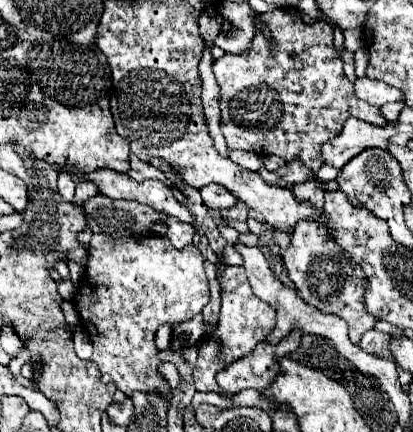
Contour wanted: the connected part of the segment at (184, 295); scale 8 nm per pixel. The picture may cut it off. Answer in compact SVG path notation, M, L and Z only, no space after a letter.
M94 233L90 247L86 275L78 283L74 301L94 343L92 361L100 367L100 379L114 383L126 397L134 391L158 391L170 401L172 389L156 371L160 359L154 333L160 325L174 325L194 317L208 303L202 253L196 245L174 249L168 237L154 235L136 243L132 237L114 239Z

